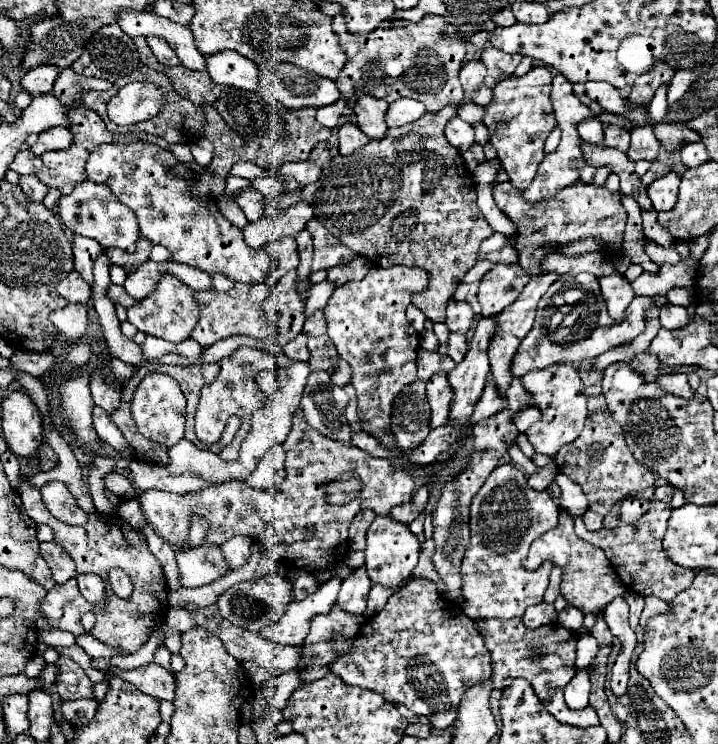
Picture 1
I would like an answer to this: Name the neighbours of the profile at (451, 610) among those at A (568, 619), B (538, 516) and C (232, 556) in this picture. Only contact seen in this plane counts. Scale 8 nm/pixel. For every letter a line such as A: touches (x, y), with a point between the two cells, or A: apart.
A: apart
B: touches (465, 613)
C: apart

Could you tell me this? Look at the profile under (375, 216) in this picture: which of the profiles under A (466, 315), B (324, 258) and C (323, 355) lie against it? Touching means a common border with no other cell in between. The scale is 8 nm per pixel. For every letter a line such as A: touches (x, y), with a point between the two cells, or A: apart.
A: touches (445, 309)
B: touches (342, 243)
C: apart

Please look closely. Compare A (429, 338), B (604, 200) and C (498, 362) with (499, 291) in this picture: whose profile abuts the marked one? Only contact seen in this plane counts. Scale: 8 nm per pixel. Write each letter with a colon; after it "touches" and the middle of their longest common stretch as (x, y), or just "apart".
A: apart
B: touches (524, 269)
C: touches (515, 299)

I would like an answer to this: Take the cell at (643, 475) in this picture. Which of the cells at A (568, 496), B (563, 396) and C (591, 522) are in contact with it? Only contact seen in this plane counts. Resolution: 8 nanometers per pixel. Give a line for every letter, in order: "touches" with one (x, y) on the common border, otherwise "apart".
A: touches (577, 484)
B: touches (586, 412)
C: touches (595, 511)

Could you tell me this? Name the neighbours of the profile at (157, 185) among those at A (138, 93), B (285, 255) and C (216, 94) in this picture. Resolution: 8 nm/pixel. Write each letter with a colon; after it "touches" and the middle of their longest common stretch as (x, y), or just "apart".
A: apart
B: touches (270, 263)
C: touches (199, 195)

